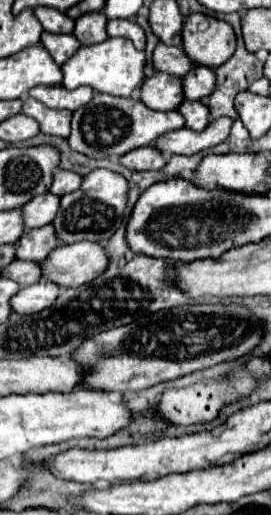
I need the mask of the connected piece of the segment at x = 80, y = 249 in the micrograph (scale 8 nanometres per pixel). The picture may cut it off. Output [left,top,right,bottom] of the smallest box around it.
[41,242,109,288]

